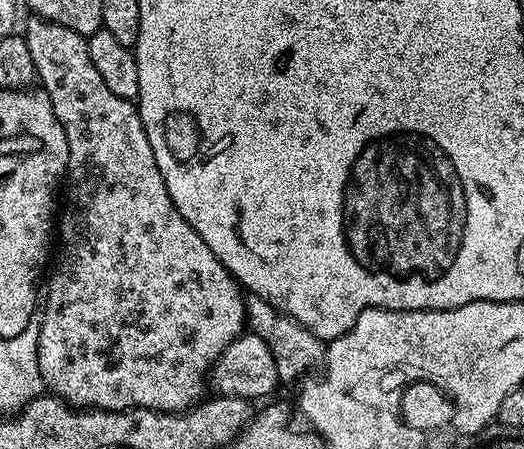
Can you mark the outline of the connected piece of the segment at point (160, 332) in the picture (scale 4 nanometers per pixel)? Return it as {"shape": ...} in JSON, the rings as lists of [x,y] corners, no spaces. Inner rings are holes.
{"shape":[[[29,17],[28,27],[22,30],[22,37],[26,40],[26,44],[30,48],[30,56],[34,60],[34,68],[36,69],[36,78],[42,89],[50,96],[50,104],[54,104],[54,116],[58,116],[58,120],[62,124],[62,128],[66,132],[66,144],[68,145],[68,169],[66,171],[66,194],[68,190],[68,203],[63,203],[62,213],[58,218],[58,242],[60,238],[60,255],[56,258],[56,267],[52,270],[52,279],[48,282],[48,299],[43,299],[42,313],[39,315],[40,331],[38,332],[38,368],[42,372],[42,380],[45,387],[55,397],[61,398],[68,405],[86,410],[161,410],[162,412],[170,412],[178,414],[182,410],[190,410],[193,406],[200,405],[205,401],[206,393],[204,394],[204,382],[209,381],[212,364],[218,360],[218,356],[222,356],[222,352],[246,330],[246,298],[242,293],[242,287],[239,282],[233,278],[225,266],[218,260],[218,256],[214,256],[214,252],[210,252],[210,248],[206,248],[206,240],[202,240],[202,236],[198,236],[198,232],[194,232],[194,228],[190,228],[190,224],[182,216],[182,212],[178,212],[178,208],[174,208],[174,200],[170,200],[170,192],[166,192],[166,180],[162,180],[162,172],[158,172],[158,160],[154,160],[154,148],[150,148],[150,140],[146,136],[146,128],[140,119],[140,111],[135,101],[123,98],[122,96],[114,96],[114,92],[110,92],[110,88],[106,88],[105,82],[102,81],[102,76],[98,76],[98,68],[94,68],[94,60],[90,60],[90,52],[88,51],[88,40],[85,35],[74,32],[70,28],[62,28],[62,24],[54,24],[45,18]]]}

